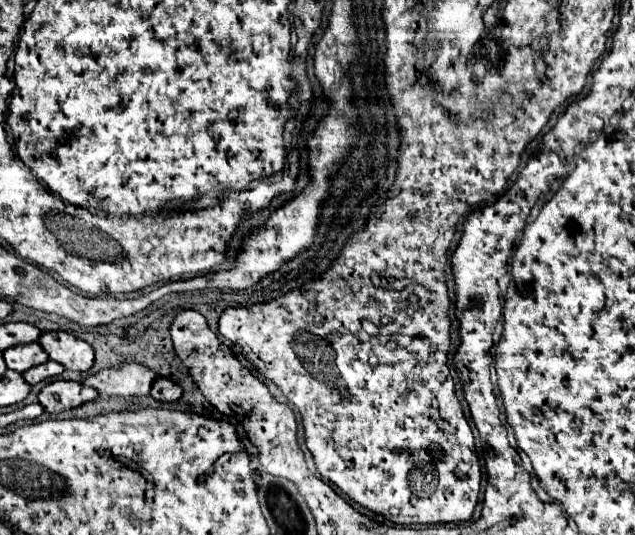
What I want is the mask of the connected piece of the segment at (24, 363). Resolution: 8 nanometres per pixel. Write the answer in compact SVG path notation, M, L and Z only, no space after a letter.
M30 343L30 345L16 345L4 351L4 359L8 369L24 373L30 367L42 365L48 361L48 353L42 349L42 345L38 343Z

